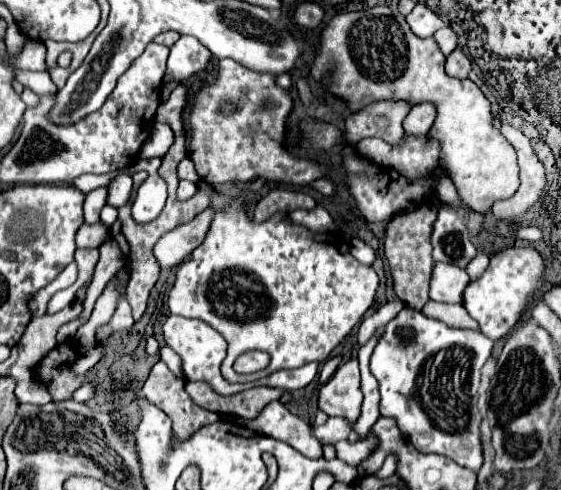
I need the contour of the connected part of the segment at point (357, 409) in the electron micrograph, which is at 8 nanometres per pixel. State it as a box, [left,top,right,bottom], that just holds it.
[319,359,362,423]

